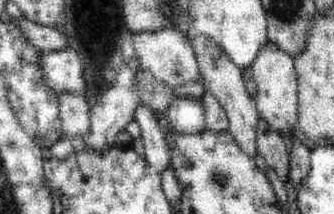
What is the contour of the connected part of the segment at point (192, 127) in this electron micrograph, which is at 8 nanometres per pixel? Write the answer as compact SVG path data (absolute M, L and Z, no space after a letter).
M177 95L166 112L177 133L195 135L206 129L205 108L199 99Z

